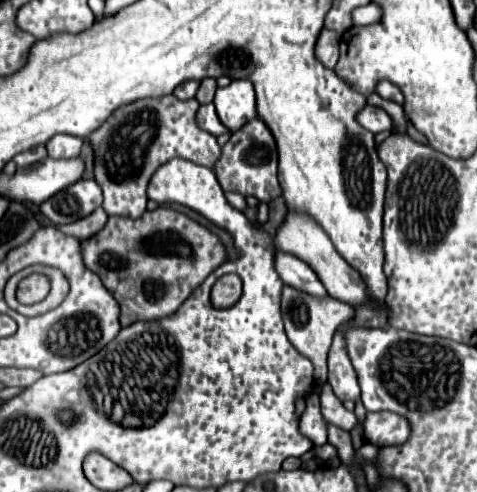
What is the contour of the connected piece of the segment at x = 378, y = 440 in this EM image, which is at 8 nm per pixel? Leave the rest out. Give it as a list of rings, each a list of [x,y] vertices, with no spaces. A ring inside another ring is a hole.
[[[367,412],[363,432],[367,442],[383,448],[407,442],[411,436],[411,426],[407,418],[395,412]]]

